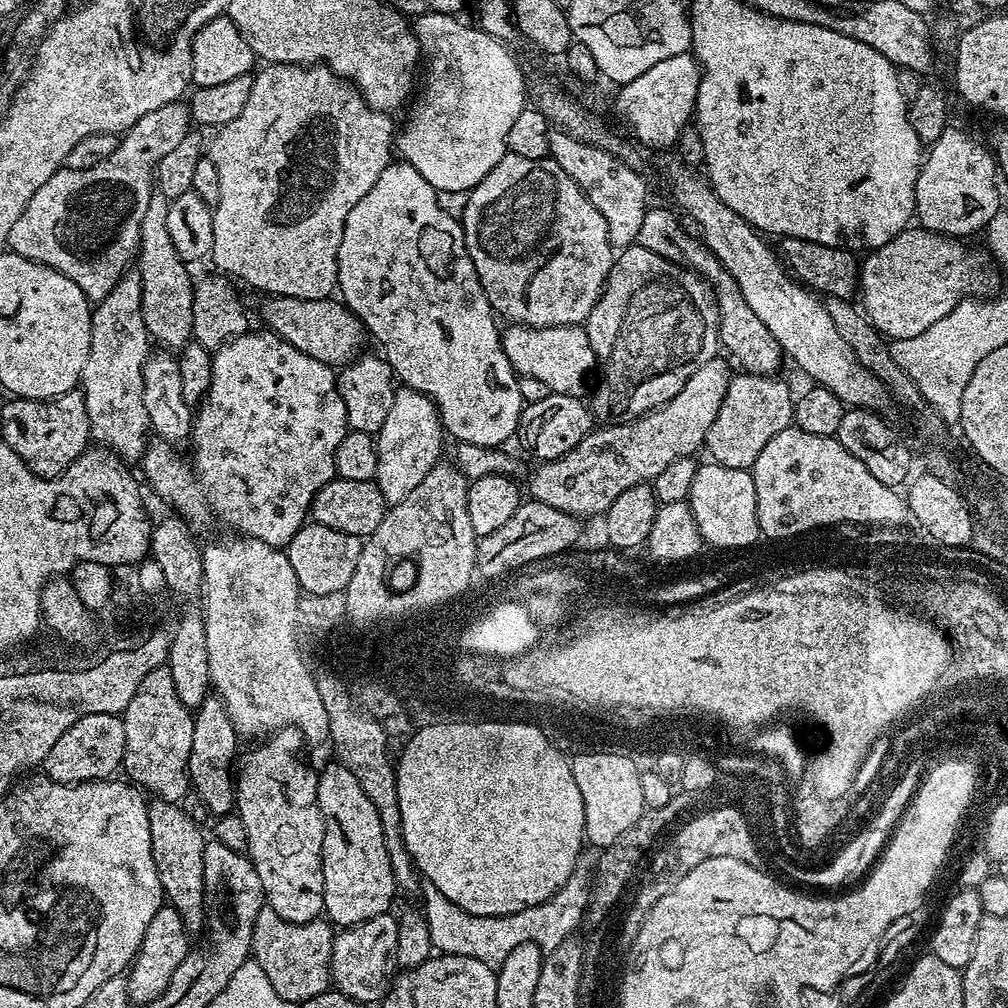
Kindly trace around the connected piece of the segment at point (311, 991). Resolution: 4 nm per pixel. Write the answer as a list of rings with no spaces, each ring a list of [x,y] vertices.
[[[267,906],[258,910],[251,959],[256,960],[262,970],[266,970],[270,986],[274,986],[274,990],[278,990],[284,1000],[303,1006],[310,998],[329,991],[332,984],[333,950],[334,928],[327,919],[299,924],[286,922],[286,918],[278,918],[278,914],[274,914],[274,910]]]

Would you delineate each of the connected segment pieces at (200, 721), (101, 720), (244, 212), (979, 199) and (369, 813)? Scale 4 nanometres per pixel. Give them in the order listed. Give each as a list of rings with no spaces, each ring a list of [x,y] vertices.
[[[215,694],[208,695],[207,698],[205,698],[205,700],[194,709],[192,721],[194,722],[194,742],[190,742],[190,758],[188,759],[188,779],[190,781],[190,788],[191,791],[196,792],[198,796],[202,798],[204,802],[206,802],[209,813],[211,813],[213,817],[219,818],[228,813],[231,813],[236,807],[236,782],[234,779],[234,765],[237,763],[238,760],[238,752],[236,756],[236,743],[238,743],[238,737],[236,735],[236,731],[234,730],[234,722],[230,722],[230,714],[226,710],[224,701]]]
[[[86,714],[54,742],[50,754],[46,754],[42,772],[47,779],[59,784],[81,784],[91,780],[107,780],[121,771],[124,763],[126,730],[124,721],[114,714]]]
[[[268,64],[260,73],[252,76],[250,99],[242,114],[234,118],[234,122],[224,124],[215,133],[216,136],[206,148],[207,159],[214,162],[218,169],[219,193],[218,202],[214,205],[214,246],[210,257],[217,271],[236,279],[242,280],[252,288],[267,295],[304,298],[306,301],[329,299],[337,289],[337,254],[341,246],[342,234],[346,230],[346,218],[366,193],[374,187],[374,182],[382,175],[382,170],[394,160],[394,128],[393,117],[386,112],[374,110],[366,103],[355,84],[342,76],[336,75],[323,66],[305,66],[302,64]]]
[[[950,126],[942,134],[942,138],[935,140],[926,152],[926,159],[921,163],[920,173],[918,174],[918,182],[916,183],[916,214],[915,219],[918,221],[919,227],[925,228],[927,232],[936,232],[939,236],[954,236],[957,238],[972,238],[976,231],[987,229],[988,224],[994,218],[994,214],[998,214],[1002,210],[1000,204],[1000,188],[996,185],[998,181],[998,169],[996,167],[996,157],[987,147],[984,148],[976,141],[971,140],[962,129],[956,126]]]
[[[331,763],[318,772],[318,806],[324,819],[323,915],[333,925],[346,929],[389,911],[393,907],[392,899],[398,896],[398,889],[390,870],[390,854],[386,854],[386,838],[382,838],[382,822],[374,802],[344,764]]]

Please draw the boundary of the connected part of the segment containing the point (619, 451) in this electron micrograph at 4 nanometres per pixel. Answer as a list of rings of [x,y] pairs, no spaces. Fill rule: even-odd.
[[[717,358],[698,366],[698,370],[694,370],[694,374],[686,378],[686,386],[682,386],[682,390],[678,390],[678,394],[674,394],[674,398],[661,408],[653,408],[646,415],[637,416],[627,422],[605,423],[589,432],[588,436],[582,438],[582,442],[578,442],[578,446],[574,446],[574,450],[570,450],[565,456],[537,463],[537,468],[528,480],[528,488],[526,484],[527,495],[546,506],[554,506],[554,510],[562,510],[577,518],[600,518],[607,513],[614,498],[618,498],[618,494],[622,494],[624,490],[630,490],[630,486],[652,482],[672,462],[693,457],[696,451],[704,448],[706,434],[714,423],[714,418],[718,418],[722,398],[726,398],[730,371],[728,372],[729,361],[723,359]]]

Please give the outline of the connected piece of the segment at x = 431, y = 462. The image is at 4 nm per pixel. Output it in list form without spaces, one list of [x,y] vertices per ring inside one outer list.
[[[400,386],[396,389],[394,406],[390,406],[390,414],[386,414],[386,422],[382,422],[374,439],[378,450],[375,481],[380,485],[385,501],[394,505],[402,502],[406,494],[411,494],[441,459],[440,447],[446,441],[446,433],[431,398],[413,388]]]

